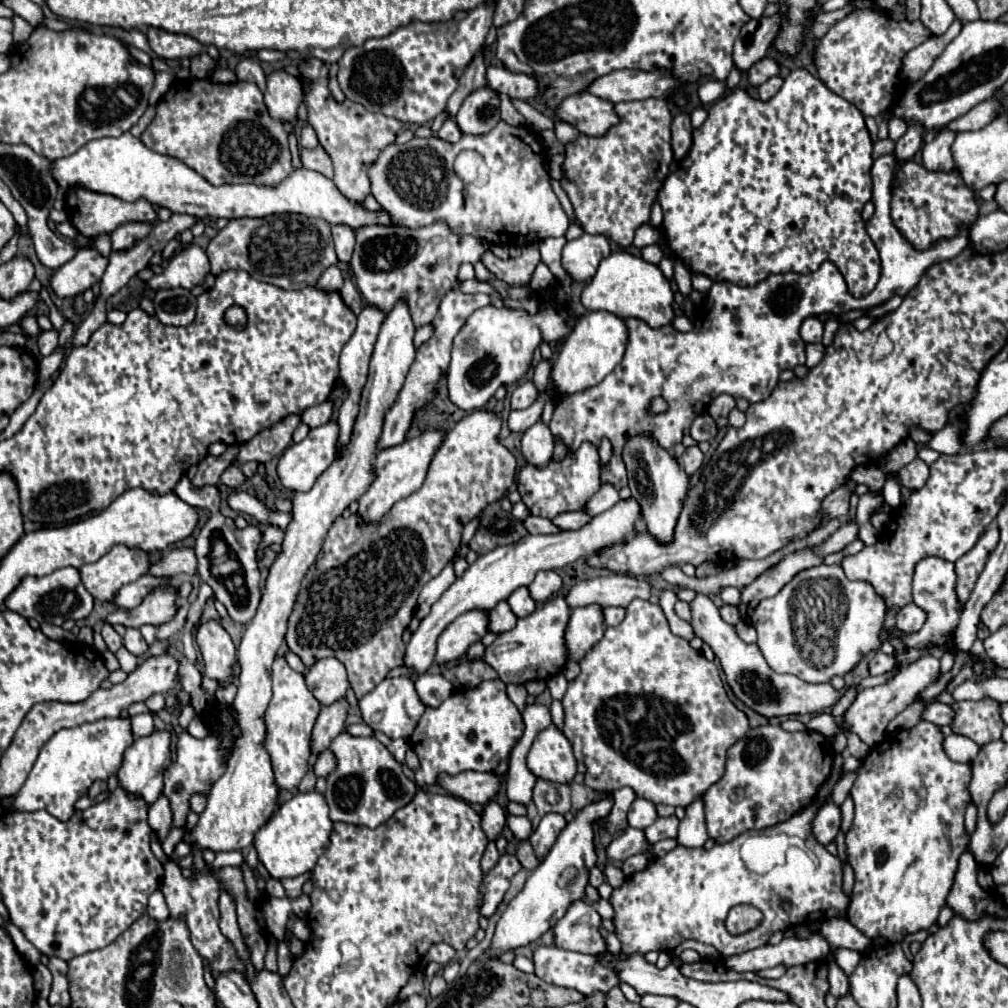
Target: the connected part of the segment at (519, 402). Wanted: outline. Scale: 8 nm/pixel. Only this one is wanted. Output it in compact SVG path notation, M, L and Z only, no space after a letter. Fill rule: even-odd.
M527 380L523 384L517 386L517 390L511 394L511 408L521 410L521 408L529 408L535 400L537 400L537 386L533 384L533 380Z

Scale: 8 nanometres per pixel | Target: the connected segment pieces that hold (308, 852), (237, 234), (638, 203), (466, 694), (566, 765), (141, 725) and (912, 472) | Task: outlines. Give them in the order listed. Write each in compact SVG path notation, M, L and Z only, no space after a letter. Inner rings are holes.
M317 790L297 792L291 800L283 802L273 816L259 828L255 834L255 848L259 860L265 864L267 872L273 878L295 878L305 872L311 872L317 858L329 848L329 836L333 830L333 822L329 818L329 808Z
M273 214L265 218L231 220L209 242L207 256L213 276L227 270L245 270L257 280L285 290L301 290L311 286L329 266L337 264L331 226L321 218L309 218L301 214Z
M661 98L649 100L633 100L621 102L613 106L615 114L621 118L619 124L609 128L605 136L585 136L579 134L575 142L565 144L565 180L561 180L563 190L567 192L573 210L575 210L575 224L583 228L587 234L601 234L613 240L621 248L629 248L633 242L635 230L649 222L651 206L657 198L657 192L669 174L669 166L673 160L671 150L671 110L669 102Z
M485 680L477 688L453 692L441 706L425 708L413 736L411 748L419 756L421 768L415 772L417 786L429 786L437 782L441 772L459 774L465 770L491 772L503 762L519 738L525 724L519 708L511 702L505 690L505 682Z
M555 726L543 728L527 754L527 768L543 780L567 784L577 774L577 760L565 734Z
M139 714L139 716L133 716L131 718L131 726L133 726L133 732L137 736L149 736L153 734L155 726L153 726L153 716L151 714Z
M915 458L913 462L909 462L905 468L901 468L897 472L897 478L899 478L901 486L911 488L911 490L919 490L925 486L925 482L929 478L929 466L921 458Z

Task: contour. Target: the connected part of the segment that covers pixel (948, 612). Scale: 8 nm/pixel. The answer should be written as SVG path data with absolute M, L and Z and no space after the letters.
M927 556L923 560L917 562L917 568L915 568L915 576L913 576L912 582L912 597L913 602L925 610L925 624L919 632L915 634L901 634L901 632L895 632L909 648L933 648L933 644L937 644L937 648L949 648L949 652L955 656L955 666L951 670L943 675L937 682L927 687L919 696L918 699L930 700L937 696L944 688L946 684L957 674L959 670L965 666L965 664L973 664L973 674L975 674L975 680L977 682L983 682L985 680L985 672L987 670L997 670L997 666L993 664L993 660L989 660L989 656L983 656L983 658L973 658L971 652L961 652L959 648L953 648L953 644L949 644L949 640L953 640L953 628L957 628L957 616L959 616L959 610L957 610L957 594L955 594L955 566L953 562L947 562L947 560L941 560L937 556Z

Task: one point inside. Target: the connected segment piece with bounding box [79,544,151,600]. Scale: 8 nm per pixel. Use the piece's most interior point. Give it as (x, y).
(103, 578)

